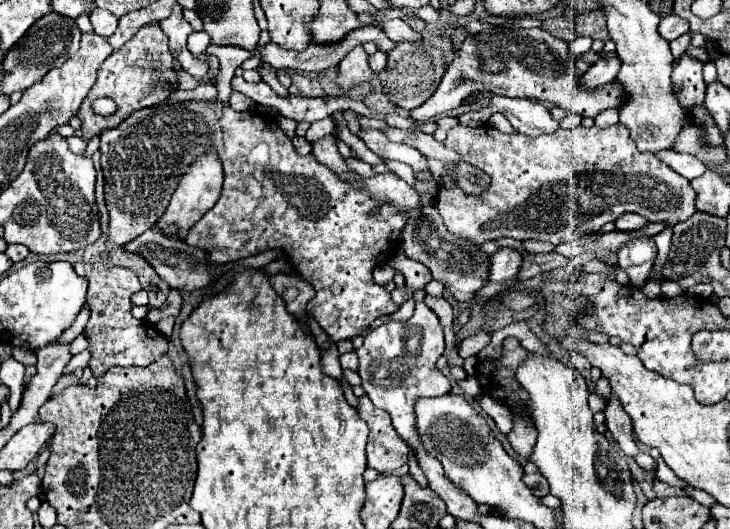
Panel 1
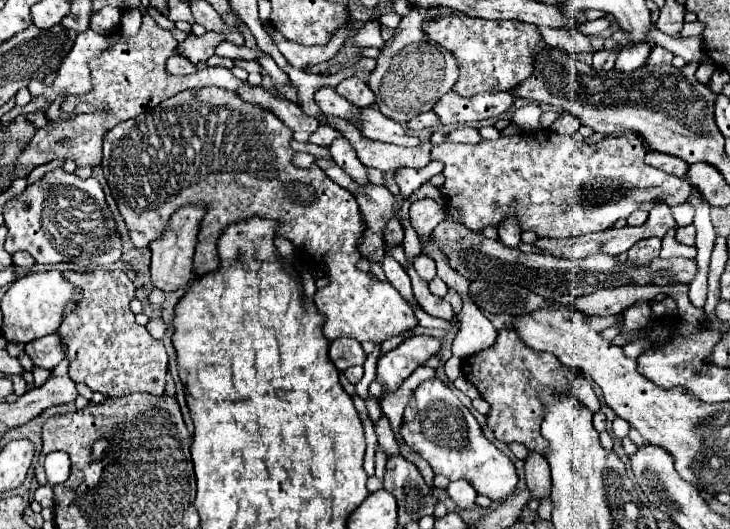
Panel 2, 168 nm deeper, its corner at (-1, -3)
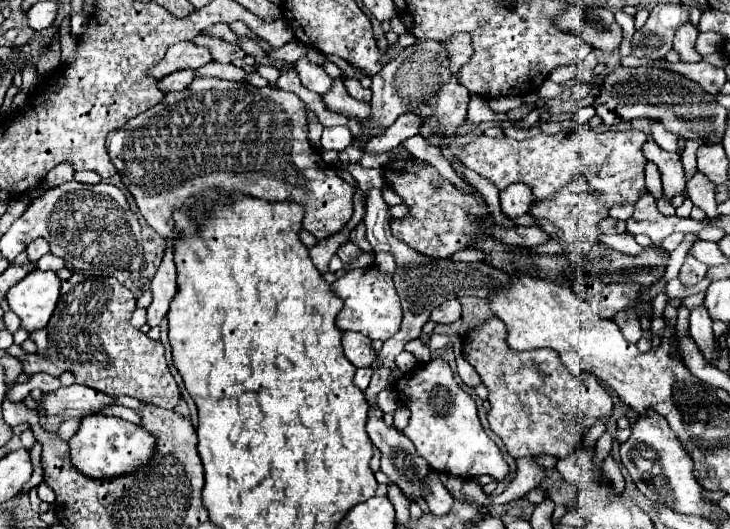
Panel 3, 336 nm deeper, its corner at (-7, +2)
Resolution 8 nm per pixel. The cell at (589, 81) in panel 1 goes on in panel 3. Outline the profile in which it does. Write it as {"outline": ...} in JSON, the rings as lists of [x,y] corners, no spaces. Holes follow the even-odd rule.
{"outline":[[[660,3],[650,11],[642,29],[632,37],[632,53],[638,58],[660,60],[672,49],[672,37],[680,25],[690,19],[682,3]]]}

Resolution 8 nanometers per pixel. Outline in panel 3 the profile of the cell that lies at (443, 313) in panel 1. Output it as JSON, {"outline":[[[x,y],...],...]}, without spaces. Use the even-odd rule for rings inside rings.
{"outline":[[[448,299],[444,301],[440,307],[436,307],[430,315],[430,319],[434,323],[454,323],[456,319],[460,319],[460,303],[456,299]]]}

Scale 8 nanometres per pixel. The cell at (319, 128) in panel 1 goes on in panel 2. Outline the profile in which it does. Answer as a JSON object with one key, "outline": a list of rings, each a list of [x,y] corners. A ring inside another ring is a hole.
{"outline":[[[320,124],[318,130],[310,136],[310,142],[312,144],[320,144],[320,146],[330,146],[330,142],[338,136],[338,132],[332,128],[332,126],[324,126]]]}

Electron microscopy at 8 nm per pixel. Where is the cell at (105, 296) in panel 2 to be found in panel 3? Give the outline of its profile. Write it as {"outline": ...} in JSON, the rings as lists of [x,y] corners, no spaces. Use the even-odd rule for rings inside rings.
{"outline":[[[60,269],[56,271],[56,275],[60,277],[62,287],[60,287],[60,301],[46,325],[46,331],[48,331],[46,353],[42,355],[26,353],[20,345],[12,345],[8,349],[10,355],[14,355],[24,363],[24,373],[34,375],[42,371],[52,377],[60,377],[64,371],[70,371],[76,377],[76,383],[92,387],[100,393],[108,393],[116,397],[128,395],[162,409],[174,409],[180,401],[180,391],[166,365],[162,343],[148,339],[142,331],[130,325],[130,317],[136,309],[136,299],[132,291],[126,289],[122,283],[118,283],[114,277],[88,277],[88,275],[72,273],[68,269]]]}

